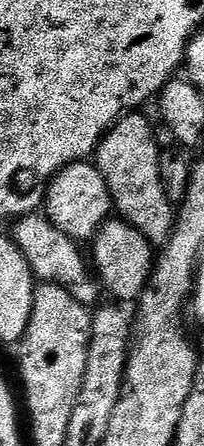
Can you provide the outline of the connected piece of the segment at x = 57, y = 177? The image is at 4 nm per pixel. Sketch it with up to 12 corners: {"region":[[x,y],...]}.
{"region":[[92,161],[64,164],[42,207],[55,227],[91,240],[114,211]]}

